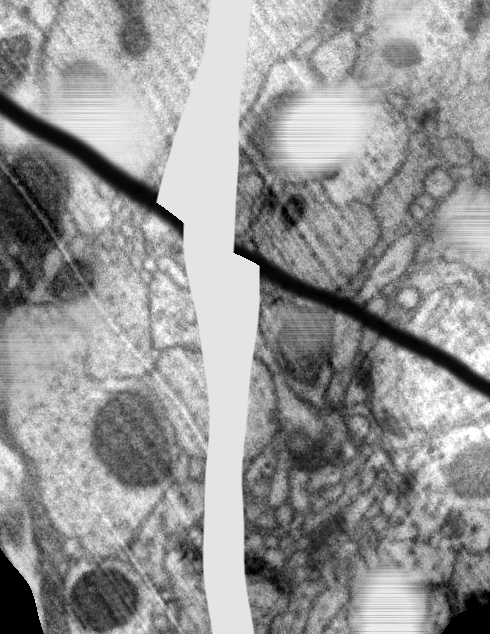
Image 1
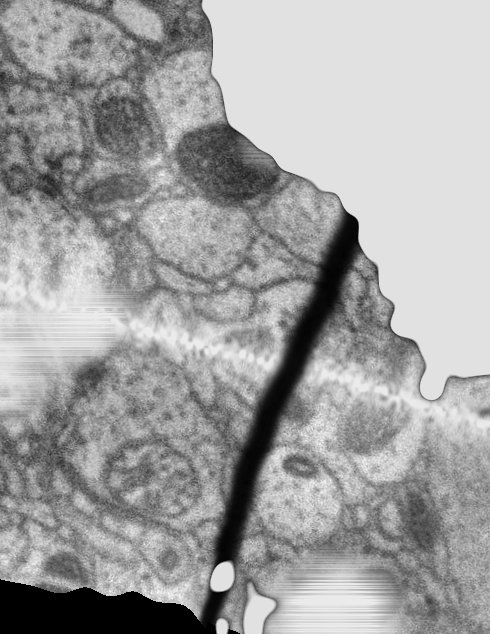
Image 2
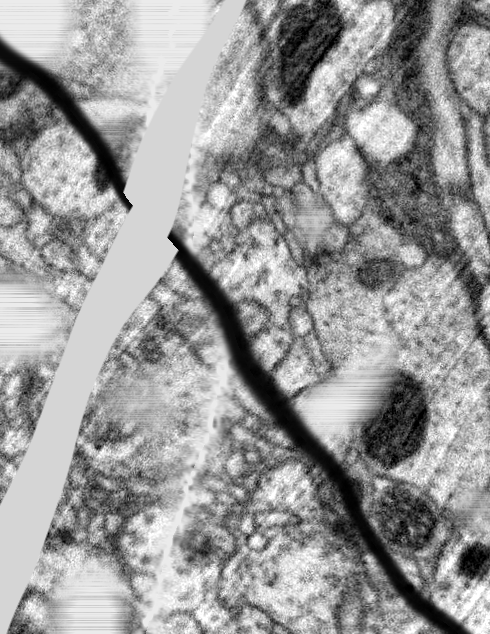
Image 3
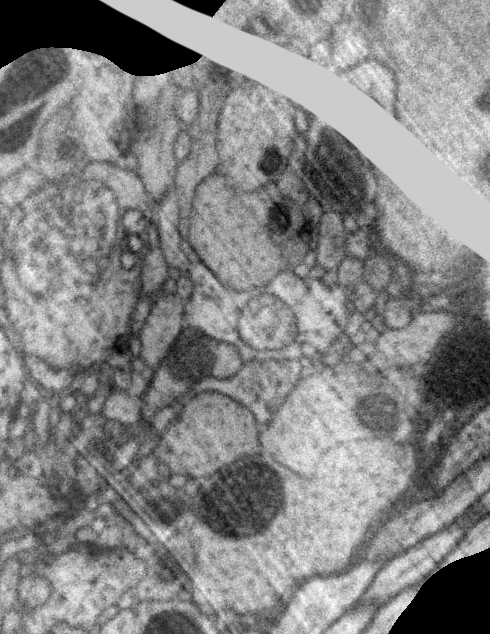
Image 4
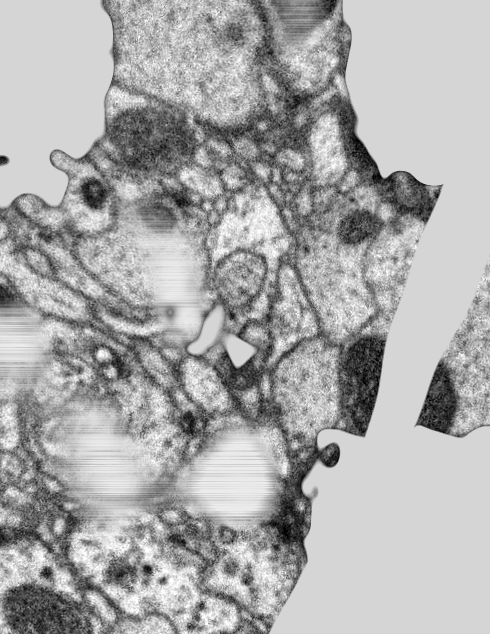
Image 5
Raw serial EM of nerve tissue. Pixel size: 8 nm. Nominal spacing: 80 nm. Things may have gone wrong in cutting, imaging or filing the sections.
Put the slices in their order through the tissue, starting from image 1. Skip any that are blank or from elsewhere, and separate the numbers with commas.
1, 4, 5, 3, 2

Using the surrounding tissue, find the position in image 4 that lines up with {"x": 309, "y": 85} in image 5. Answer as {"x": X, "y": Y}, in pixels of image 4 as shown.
{"x": 469, "y": 284}

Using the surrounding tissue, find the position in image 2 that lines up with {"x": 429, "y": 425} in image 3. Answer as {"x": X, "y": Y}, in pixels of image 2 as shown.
{"x": 219, "y": 121}

